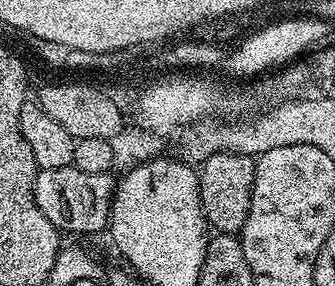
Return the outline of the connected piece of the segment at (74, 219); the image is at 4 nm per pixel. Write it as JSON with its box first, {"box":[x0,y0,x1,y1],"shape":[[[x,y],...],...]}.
{"box":[33,164,116,233],"shape":[[[74,164],[57,166],[56,168],[40,168],[33,182],[33,198],[37,202],[37,210],[53,222],[60,233],[67,232],[99,232],[108,227],[111,218],[111,200],[115,197],[116,177],[111,172],[105,174],[85,174],[85,170],[77,170]]]}

